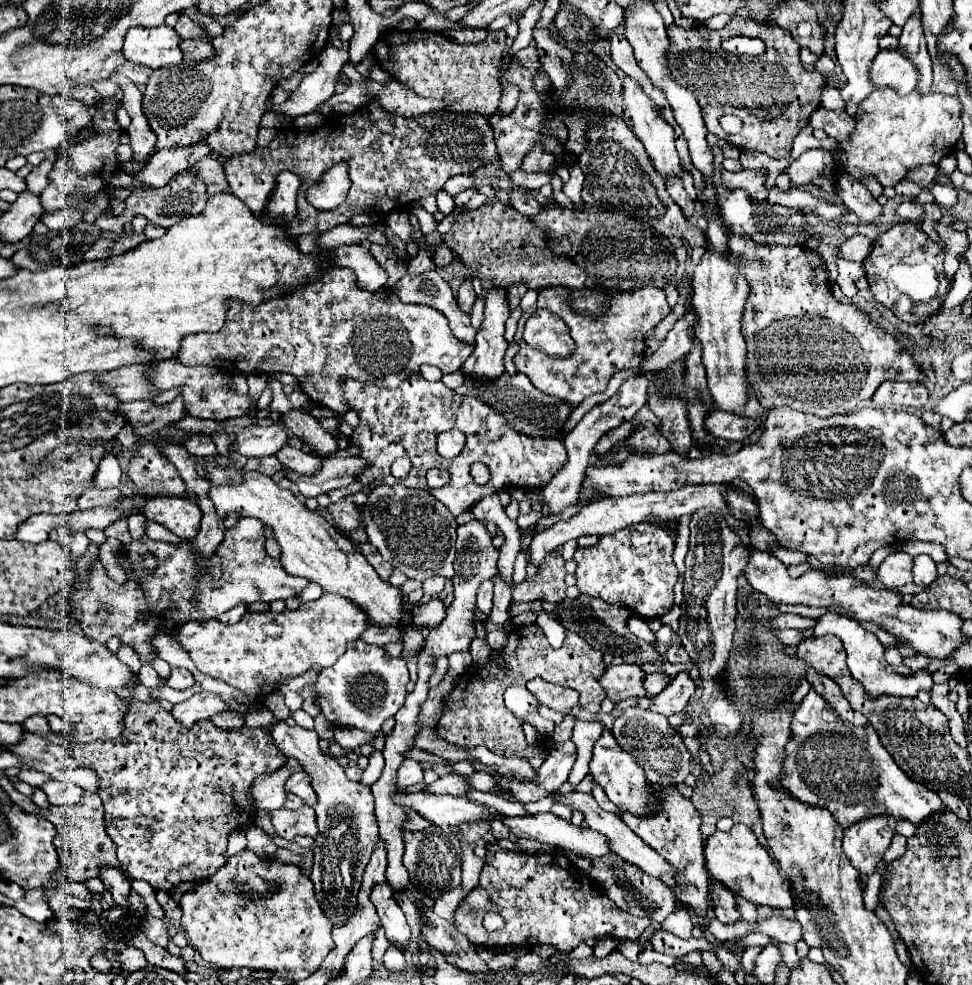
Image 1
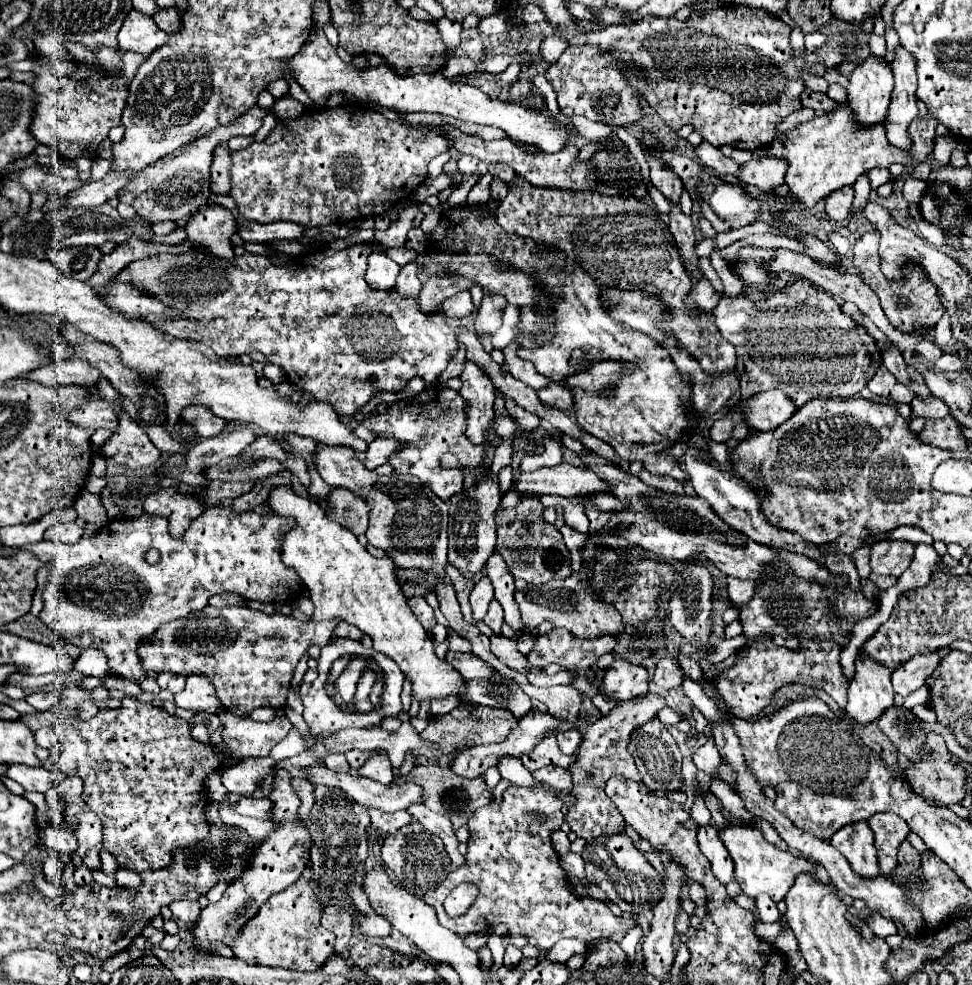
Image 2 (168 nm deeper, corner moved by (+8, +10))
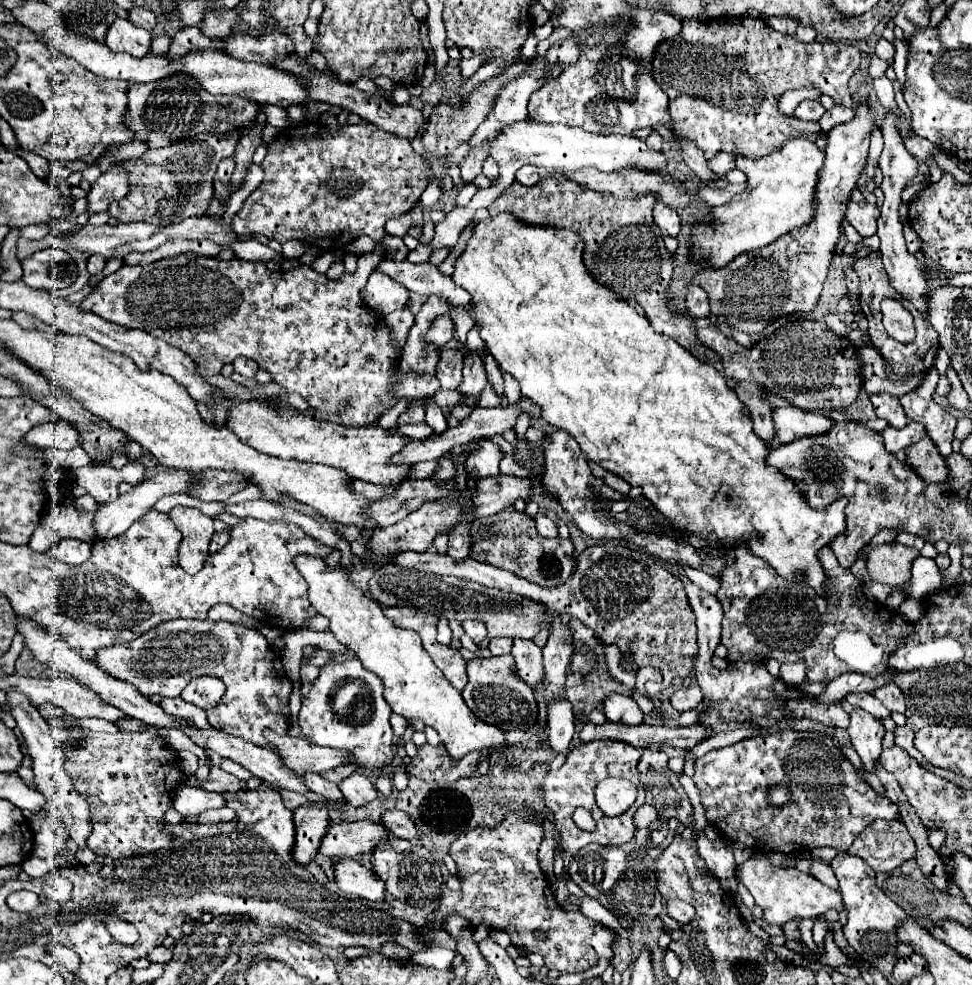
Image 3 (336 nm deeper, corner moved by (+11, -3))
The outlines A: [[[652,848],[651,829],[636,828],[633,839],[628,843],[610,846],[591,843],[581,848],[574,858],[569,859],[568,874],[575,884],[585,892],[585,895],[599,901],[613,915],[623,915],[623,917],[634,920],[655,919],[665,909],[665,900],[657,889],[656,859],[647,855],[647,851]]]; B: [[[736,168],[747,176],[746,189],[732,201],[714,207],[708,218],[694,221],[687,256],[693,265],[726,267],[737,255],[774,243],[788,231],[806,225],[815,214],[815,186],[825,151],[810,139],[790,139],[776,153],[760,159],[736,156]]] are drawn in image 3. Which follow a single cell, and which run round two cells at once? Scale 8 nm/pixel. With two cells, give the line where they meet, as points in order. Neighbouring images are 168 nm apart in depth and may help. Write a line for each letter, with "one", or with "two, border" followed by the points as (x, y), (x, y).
A: one
B: one

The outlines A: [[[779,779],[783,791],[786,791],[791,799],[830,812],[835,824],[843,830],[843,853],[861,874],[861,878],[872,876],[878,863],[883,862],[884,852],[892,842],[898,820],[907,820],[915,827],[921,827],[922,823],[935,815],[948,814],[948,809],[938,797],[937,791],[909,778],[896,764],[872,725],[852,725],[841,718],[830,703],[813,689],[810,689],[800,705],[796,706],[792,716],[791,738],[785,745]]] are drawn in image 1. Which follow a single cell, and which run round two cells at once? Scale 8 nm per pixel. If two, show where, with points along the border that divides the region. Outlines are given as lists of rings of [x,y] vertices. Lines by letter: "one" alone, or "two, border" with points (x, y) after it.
A: two, border (896, 821), (886, 815), (874, 815), (871, 818), (852, 823), (843, 830)

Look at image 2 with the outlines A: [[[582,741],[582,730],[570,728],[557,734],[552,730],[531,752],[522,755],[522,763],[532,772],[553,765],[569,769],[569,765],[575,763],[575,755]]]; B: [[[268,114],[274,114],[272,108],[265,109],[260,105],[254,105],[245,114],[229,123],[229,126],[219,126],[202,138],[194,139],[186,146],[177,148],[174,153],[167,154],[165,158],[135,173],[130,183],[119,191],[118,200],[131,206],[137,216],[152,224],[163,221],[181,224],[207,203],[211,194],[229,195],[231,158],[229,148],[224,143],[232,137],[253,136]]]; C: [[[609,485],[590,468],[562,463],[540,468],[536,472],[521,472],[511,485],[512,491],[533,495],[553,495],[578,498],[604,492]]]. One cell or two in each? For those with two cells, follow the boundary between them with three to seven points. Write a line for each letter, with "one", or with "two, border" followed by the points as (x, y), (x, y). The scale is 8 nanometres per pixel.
A: two, border (556, 734), (555, 738), (559, 749), (567, 755), (574, 755)
B: two, border (223, 144), (219, 144), (212, 151), (209, 165), (209, 190), (211, 193)
C: one

